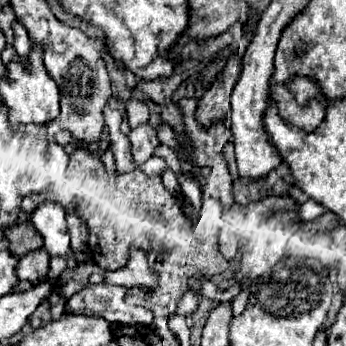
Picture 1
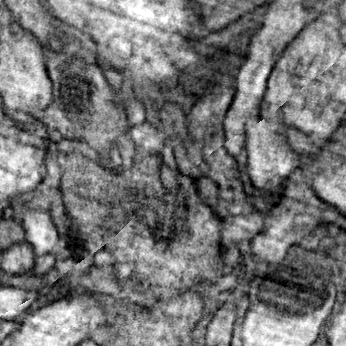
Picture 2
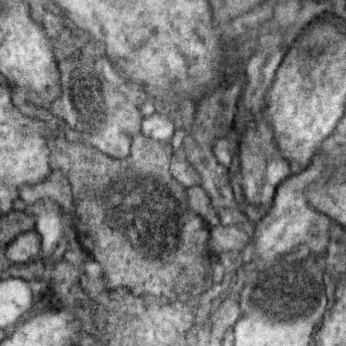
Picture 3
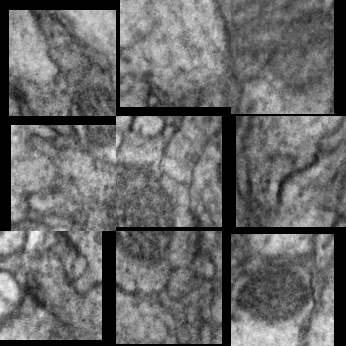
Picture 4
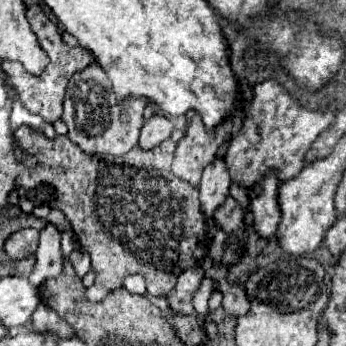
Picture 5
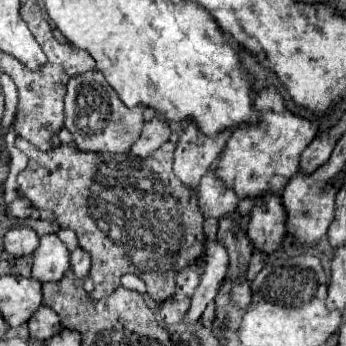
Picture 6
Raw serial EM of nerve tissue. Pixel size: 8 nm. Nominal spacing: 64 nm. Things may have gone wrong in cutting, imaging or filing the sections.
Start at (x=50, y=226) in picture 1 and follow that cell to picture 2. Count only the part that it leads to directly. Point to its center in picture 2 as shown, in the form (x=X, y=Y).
(x=41, y=234)

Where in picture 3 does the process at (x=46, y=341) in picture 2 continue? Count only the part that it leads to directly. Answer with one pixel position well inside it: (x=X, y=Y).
(x=42, y=341)

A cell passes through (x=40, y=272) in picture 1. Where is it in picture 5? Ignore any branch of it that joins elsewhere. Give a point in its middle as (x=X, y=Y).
(x=22, y=245)

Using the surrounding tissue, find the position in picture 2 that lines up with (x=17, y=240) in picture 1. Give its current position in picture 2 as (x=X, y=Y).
(x=5, y=235)

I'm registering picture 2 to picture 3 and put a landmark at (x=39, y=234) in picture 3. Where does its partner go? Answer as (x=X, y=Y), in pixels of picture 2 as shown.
(x=30, y=243)

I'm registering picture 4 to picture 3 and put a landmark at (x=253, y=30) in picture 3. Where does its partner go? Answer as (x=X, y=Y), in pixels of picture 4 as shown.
(x=241, y=28)

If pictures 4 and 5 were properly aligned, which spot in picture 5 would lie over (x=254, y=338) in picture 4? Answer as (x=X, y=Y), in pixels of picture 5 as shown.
(x=267, y=335)

